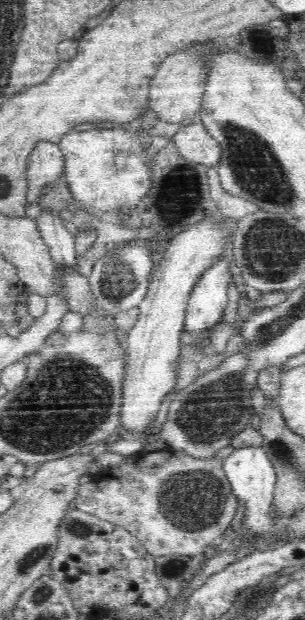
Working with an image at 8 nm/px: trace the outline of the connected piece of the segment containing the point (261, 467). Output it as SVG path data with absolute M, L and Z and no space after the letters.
M261 446L237 448L227 456L222 466L228 477L229 485L232 486L233 493L237 496L237 502L245 505L243 529L251 529L254 534L260 535L277 529L278 525L269 516L269 507L274 500L276 473L272 461L269 460L268 452Z

